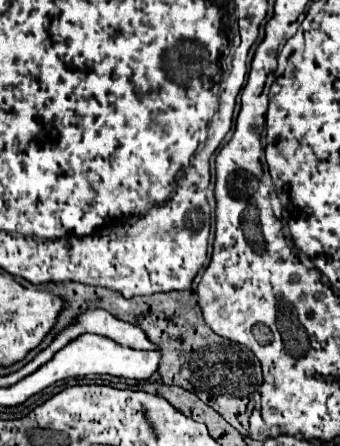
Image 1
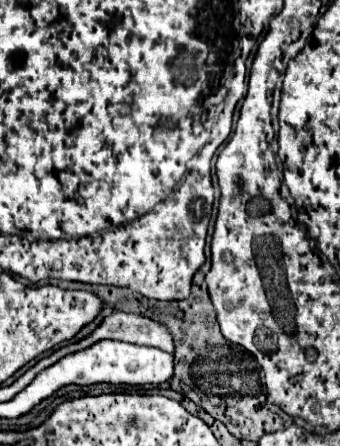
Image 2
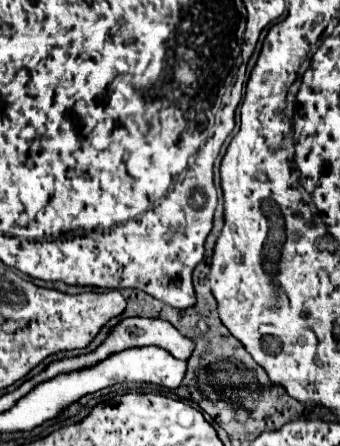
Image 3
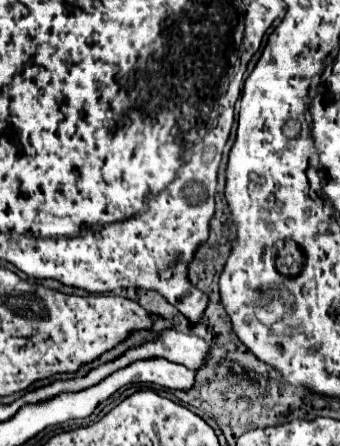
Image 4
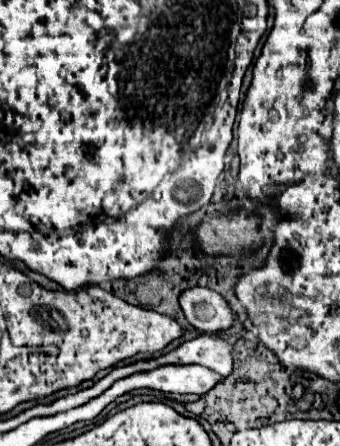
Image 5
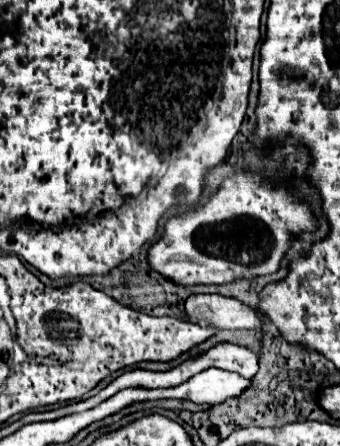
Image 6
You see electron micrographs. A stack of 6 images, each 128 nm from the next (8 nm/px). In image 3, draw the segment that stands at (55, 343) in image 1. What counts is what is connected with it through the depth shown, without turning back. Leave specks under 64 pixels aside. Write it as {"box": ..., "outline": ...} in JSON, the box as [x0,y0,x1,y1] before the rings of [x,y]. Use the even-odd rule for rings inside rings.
{"box":[36,318,194,384],"outline":[[[122,318],[110,332],[108,332],[108,338],[94,350],[94,352],[86,352],[82,356],[74,356],[74,358],[62,358],[62,360],[54,360],[52,364],[48,364],[40,376],[36,376],[36,384],[44,382],[44,380],[50,380],[52,376],[60,374],[60,372],[70,372],[72,368],[84,368],[86,364],[96,364],[96,360],[104,360],[104,356],[110,356],[112,352],[116,350],[124,350],[124,348],[130,348],[130,346],[160,346],[164,350],[168,350],[172,356],[180,358],[180,360],[186,360],[190,354],[192,354],[192,348],[194,344],[182,336],[170,322],[166,320],[158,320],[158,318]]]}

